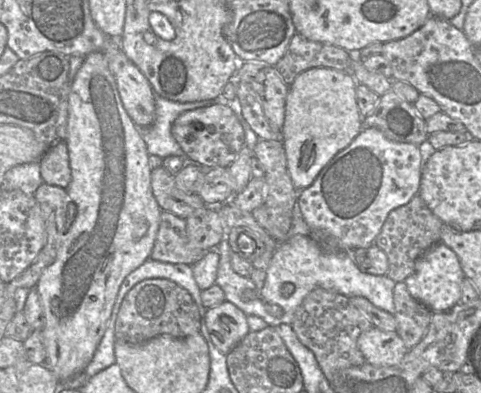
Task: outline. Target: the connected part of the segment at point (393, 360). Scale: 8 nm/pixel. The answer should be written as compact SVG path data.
M374 326L359 336L357 346L365 361L377 367L395 366L409 351L396 332L385 332Z

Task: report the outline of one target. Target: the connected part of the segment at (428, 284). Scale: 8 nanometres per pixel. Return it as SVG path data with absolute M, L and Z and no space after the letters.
M444 243L435 244L415 263L414 271L404 281L411 296L432 312L448 311L460 302L465 278L457 254Z

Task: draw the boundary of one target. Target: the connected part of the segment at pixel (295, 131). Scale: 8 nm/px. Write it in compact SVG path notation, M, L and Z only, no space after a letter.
M327 67L308 69L298 74L289 86L281 129L282 144L288 173L298 191L310 186L331 159L346 148L362 130L363 116L357 105L355 88L355 82L349 74Z

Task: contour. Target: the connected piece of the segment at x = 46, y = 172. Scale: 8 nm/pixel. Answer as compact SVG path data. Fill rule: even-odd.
M64 140L50 146L39 160L40 175L44 184L66 189L71 181L68 147Z

